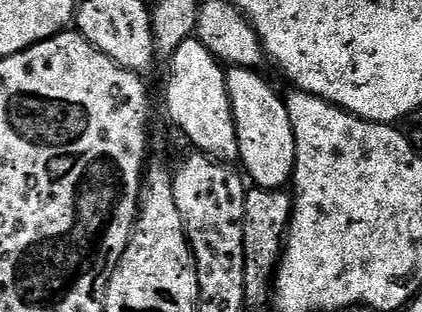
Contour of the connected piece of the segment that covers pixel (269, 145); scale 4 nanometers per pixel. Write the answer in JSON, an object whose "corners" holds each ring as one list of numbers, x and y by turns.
{"corners":[[229,67,224,81,230,98,234,126,238,134,239,163,244,164,243,171,246,173,247,179,257,188,280,190,291,181,292,171,296,165,294,126,290,126,290,114,284,105,284,96,276,93,271,84,264,77,259,76,260,74,255,69]]}

